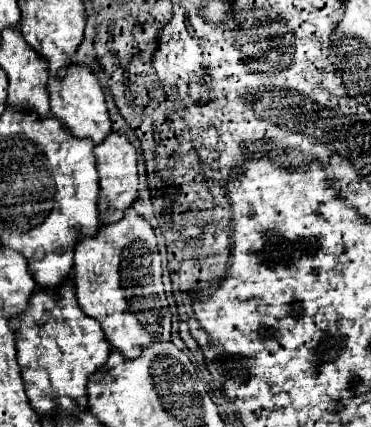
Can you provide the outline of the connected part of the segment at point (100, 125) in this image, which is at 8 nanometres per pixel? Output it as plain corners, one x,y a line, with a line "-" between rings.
77,62
69,64
65,76
51,76
47,82
49,98
51,98
51,114
63,122
63,126
77,138
91,138
95,144
101,144
111,132
111,120
105,104
105,96
99,84
99,78
91,68
81,66

